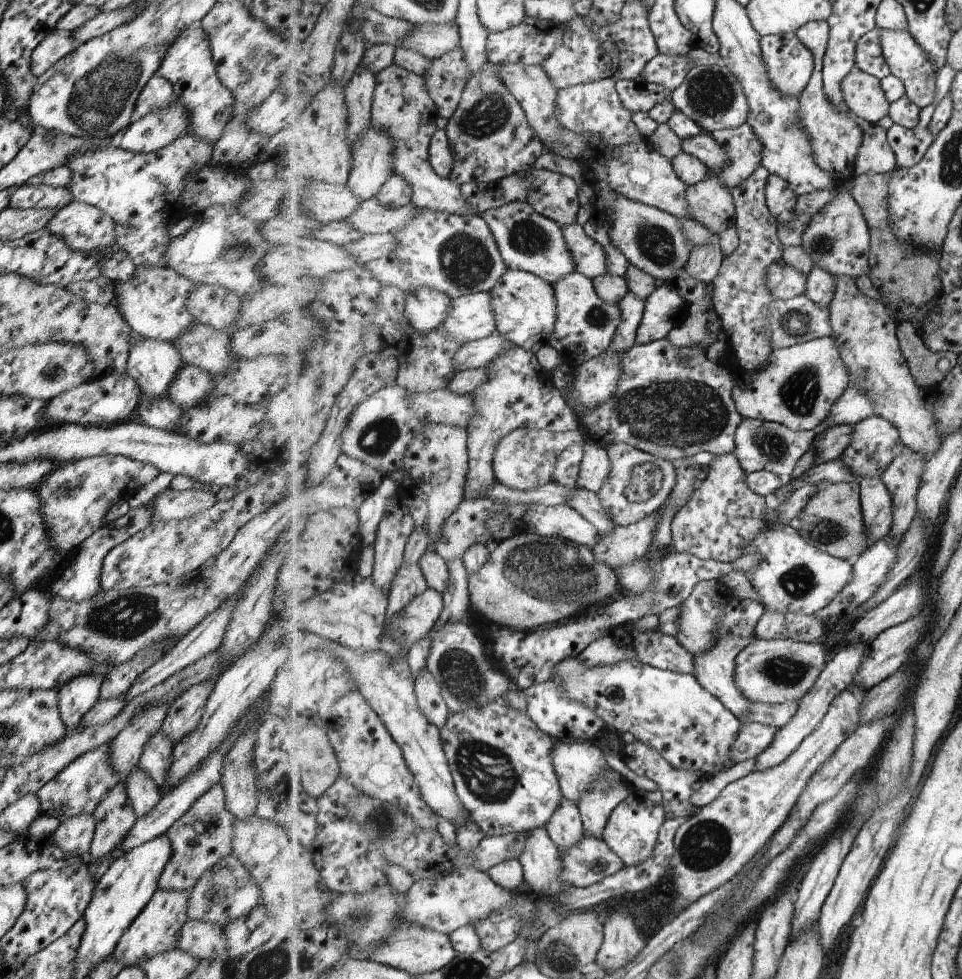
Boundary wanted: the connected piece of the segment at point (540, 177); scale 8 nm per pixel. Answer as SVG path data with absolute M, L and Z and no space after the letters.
M534 165L517 174L522 184L530 181L525 202L531 203L538 213L561 226L575 223L579 212L579 186L575 179Z

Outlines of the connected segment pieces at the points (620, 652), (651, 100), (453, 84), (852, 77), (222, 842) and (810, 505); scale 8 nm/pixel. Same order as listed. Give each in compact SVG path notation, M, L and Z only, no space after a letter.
M605 637L591 643L578 657L582 663L590 667L614 665L624 660L637 659L631 646L622 647L613 637Z
M621 79L616 81L616 89L623 104L634 113L648 113L654 106L673 99L673 92L665 85L647 80Z
M457 45L448 53L433 57L422 77L438 116L449 120L458 109L466 84L471 78L462 47Z
M853 67L849 76L842 80L842 91L847 106L857 117L877 124L890 111L890 102L882 89L882 80Z
M219 782L195 799L195 802L166 830L171 856L158 878L158 887L189 891L204 870L230 854L234 816L226 809Z
M859 481L830 483L821 486L821 490L814 494L800 512L797 520L800 520L799 532L807 542L817 548L832 554L840 559L848 559L855 563L857 558L863 554L870 546L868 528L864 525L864 514L862 513L862 485Z

